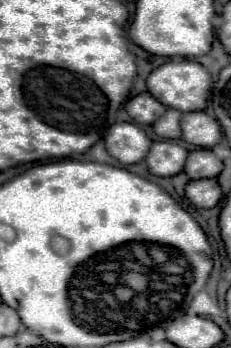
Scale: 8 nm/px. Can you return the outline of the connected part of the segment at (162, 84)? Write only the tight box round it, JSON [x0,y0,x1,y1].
[146,61,212,113]

